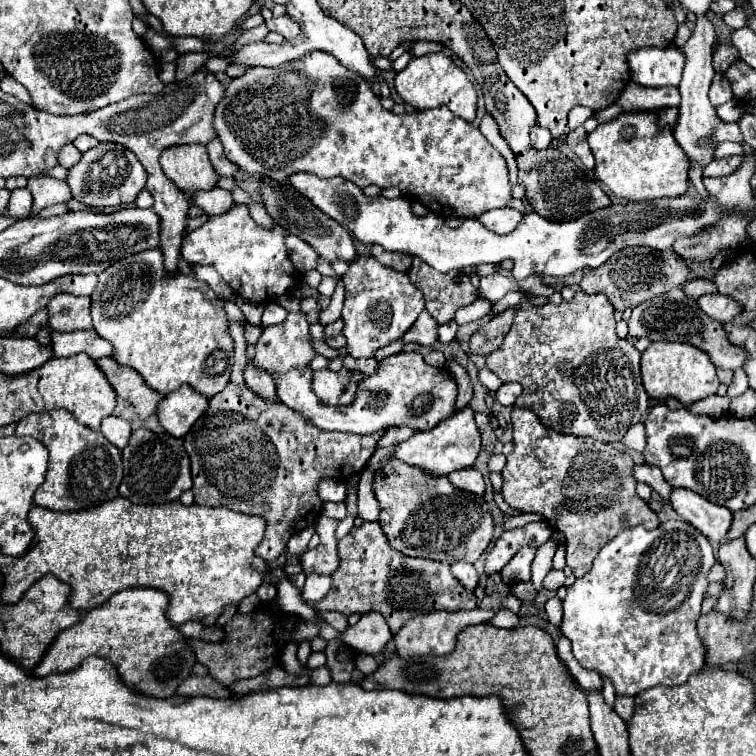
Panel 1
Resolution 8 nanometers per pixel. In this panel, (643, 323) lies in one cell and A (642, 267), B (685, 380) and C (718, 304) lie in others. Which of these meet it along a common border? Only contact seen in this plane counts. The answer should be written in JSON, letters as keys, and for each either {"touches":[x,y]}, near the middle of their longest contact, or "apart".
{"A":{"touches":[657,296]},"B":{"touches":[691,345]},"C":{"touches":[707,314]}}

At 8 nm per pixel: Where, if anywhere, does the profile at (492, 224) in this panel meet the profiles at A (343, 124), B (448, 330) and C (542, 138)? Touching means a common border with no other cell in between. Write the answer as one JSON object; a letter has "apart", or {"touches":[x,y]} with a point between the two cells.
{"A":{"touches":[492,209]},"B":"apart","C":"apart"}

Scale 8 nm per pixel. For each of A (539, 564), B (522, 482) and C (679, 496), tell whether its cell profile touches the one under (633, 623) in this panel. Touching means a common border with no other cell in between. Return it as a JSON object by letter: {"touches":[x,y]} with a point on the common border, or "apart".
{"A":"apart","B":{"touches":[612,539]},"C":{"touches":[695,529]}}

